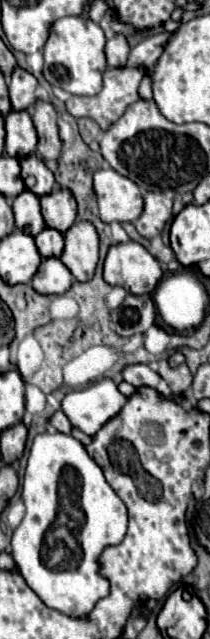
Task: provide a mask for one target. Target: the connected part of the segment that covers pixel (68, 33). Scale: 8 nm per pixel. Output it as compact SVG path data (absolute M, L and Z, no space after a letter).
M65 16L53 22L49 38L43 46L45 66L43 76L49 84L63 88L75 96L95 96L101 90L101 74L107 68L105 62L105 32L99 24L81 16Z

